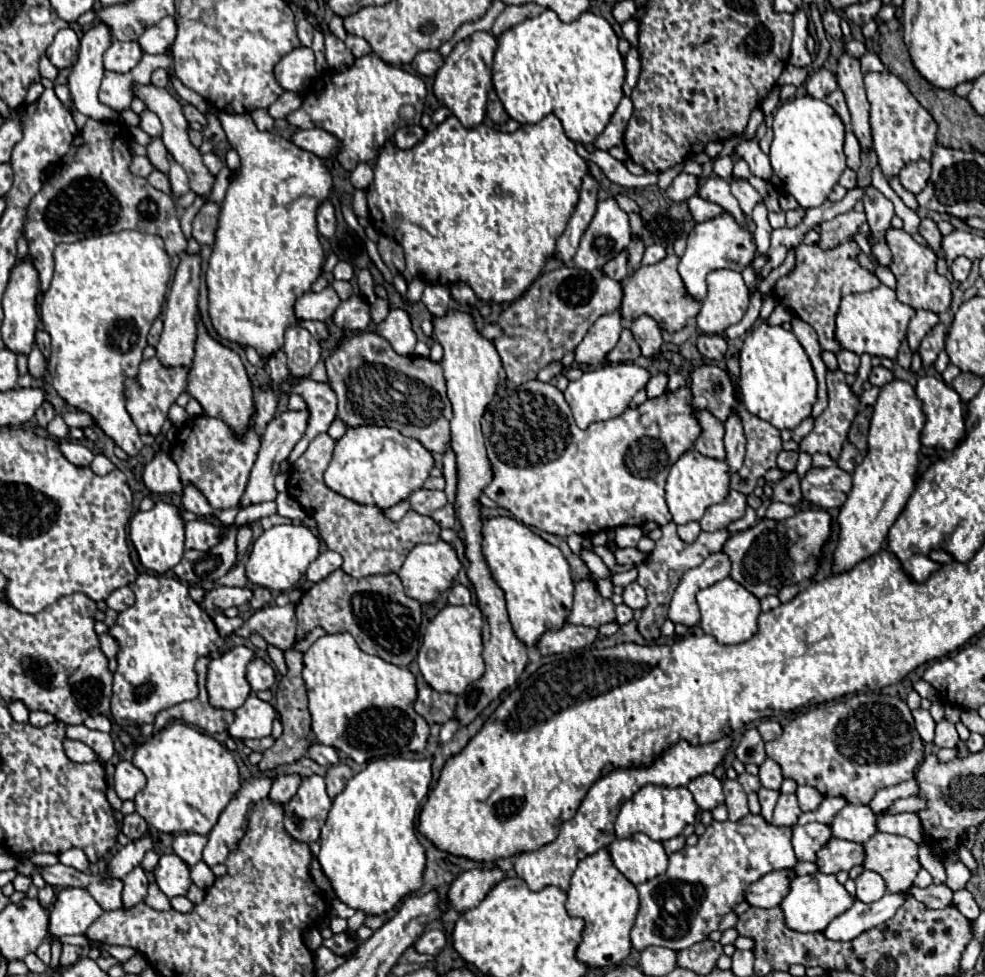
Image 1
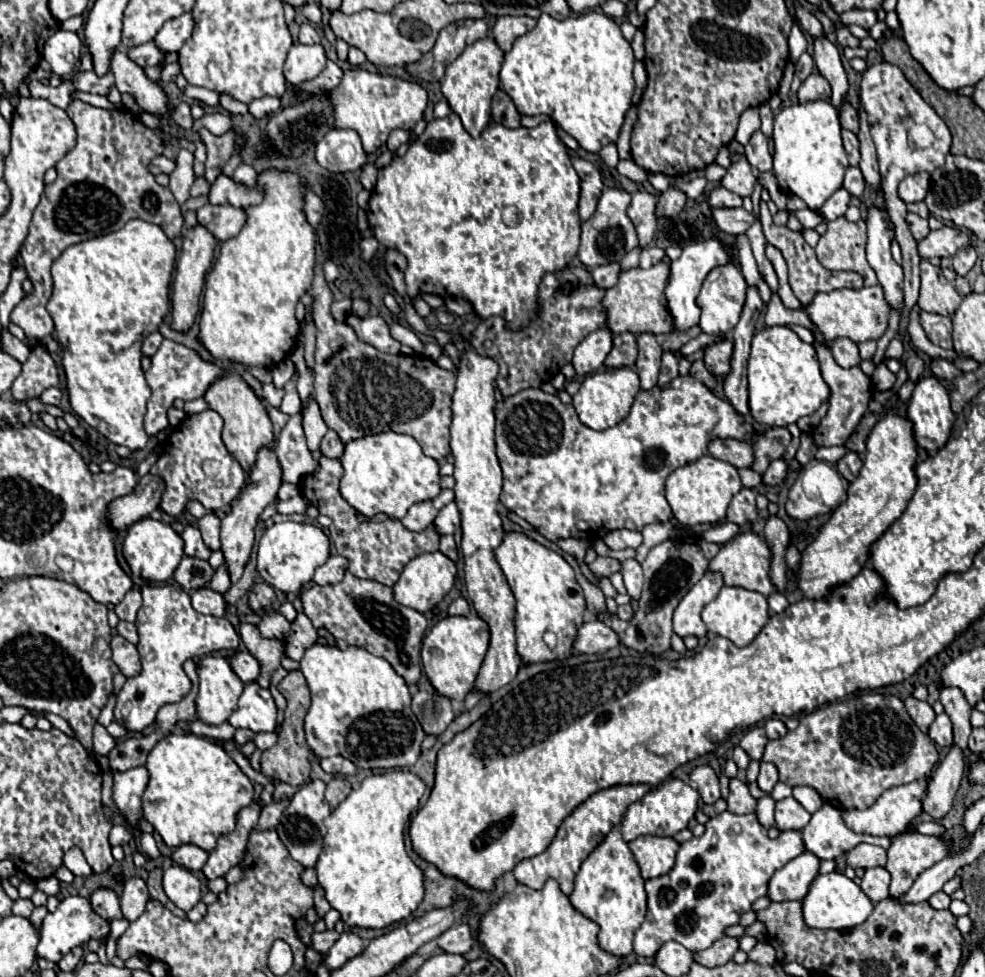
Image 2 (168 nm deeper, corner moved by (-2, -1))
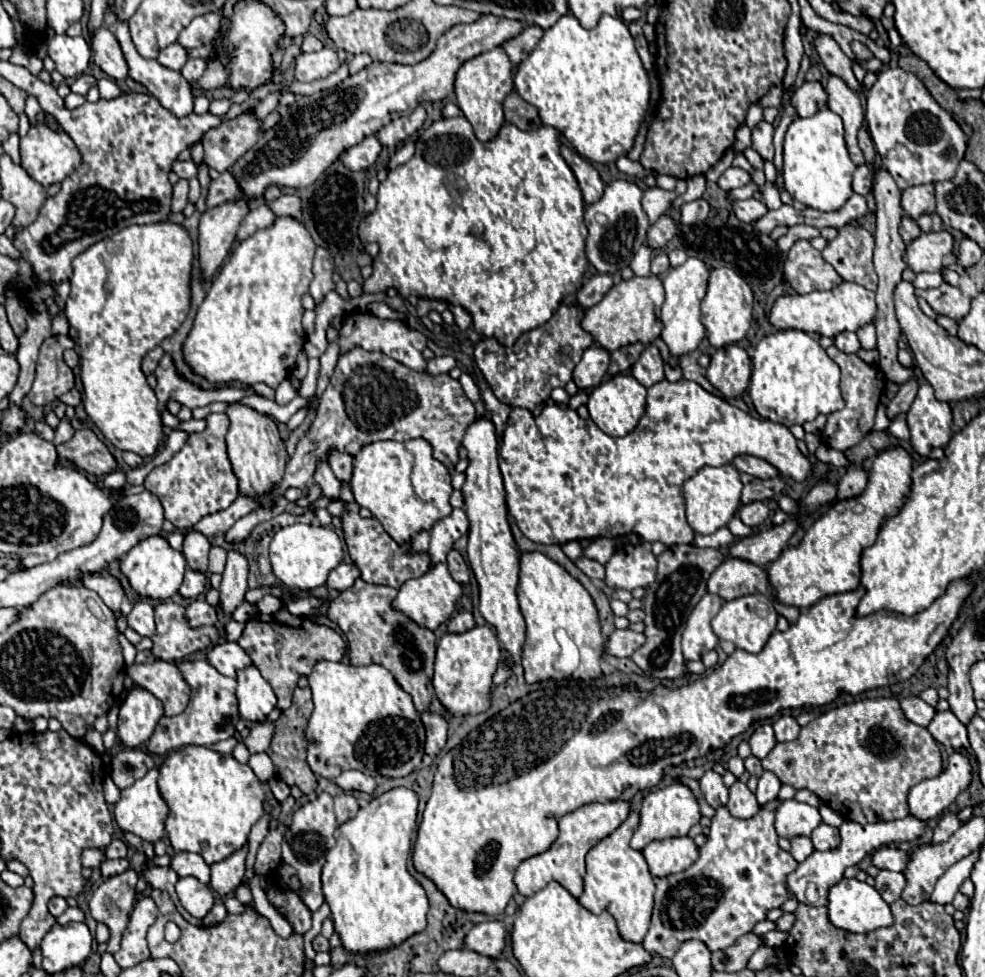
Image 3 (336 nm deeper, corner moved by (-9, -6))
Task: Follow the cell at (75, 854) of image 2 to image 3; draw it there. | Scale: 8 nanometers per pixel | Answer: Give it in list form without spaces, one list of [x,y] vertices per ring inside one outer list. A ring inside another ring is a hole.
[[[84,849],[84,853],[82,853],[82,865],[84,867],[98,869],[102,861],[104,861],[104,853],[100,849]]]

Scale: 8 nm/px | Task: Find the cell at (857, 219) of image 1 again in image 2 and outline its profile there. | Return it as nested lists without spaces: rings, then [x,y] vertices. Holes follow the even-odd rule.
[[[845,216],[827,222],[827,232],[819,238],[817,258],[829,270],[847,270],[863,276],[865,286],[877,284],[877,274],[865,258],[867,226],[865,220],[849,222]]]

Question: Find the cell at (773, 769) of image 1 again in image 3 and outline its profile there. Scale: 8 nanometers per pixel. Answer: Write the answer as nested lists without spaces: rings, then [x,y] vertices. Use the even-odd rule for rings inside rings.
[[[764,771],[764,775],[758,779],[756,799],[760,805],[766,805],[768,801],[774,801],[780,791],[780,779],[772,771]]]

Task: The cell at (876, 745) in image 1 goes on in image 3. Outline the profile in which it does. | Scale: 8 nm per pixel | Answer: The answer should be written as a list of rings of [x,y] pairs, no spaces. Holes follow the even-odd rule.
[[[864,699],[834,707],[806,727],[802,727],[796,741],[778,743],[764,759],[762,767],[776,773],[782,783],[792,785],[794,789],[808,789],[820,797],[824,805],[834,809],[842,819],[852,819],[858,823],[876,823],[904,819],[908,815],[908,791],[924,779],[936,777],[942,773],[942,757],[938,743],[928,733],[926,727],[920,727],[908,721],[900,709],[898,699]]]

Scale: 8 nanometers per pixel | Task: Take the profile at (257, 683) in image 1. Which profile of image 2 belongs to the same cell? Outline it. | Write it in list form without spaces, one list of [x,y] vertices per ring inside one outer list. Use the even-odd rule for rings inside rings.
[[[237,652],[237,654],[231,656],[231,662],[233,662],[235,674],[237,674],[245,684],[257,682],[257,678],[259,678],[259,674],[261,674],[261,666],[259,666],[259,662],[257,662],[251,654],[247,654],[247,652]]]

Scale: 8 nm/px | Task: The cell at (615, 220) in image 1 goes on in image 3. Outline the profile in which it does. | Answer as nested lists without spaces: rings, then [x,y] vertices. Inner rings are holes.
[[[626,179],[610,181],[604,187],[604,195],[596,203],[586,205],[584,221],[590,231],[586,239],[586,257],[600,273],[608,275],[614,275],[616,271],[622,271],[630,265],[632,257],[642,247],[646,231],[650,227],[648,217],[642,209],[642,189]]]

